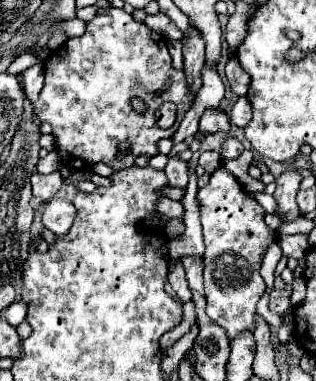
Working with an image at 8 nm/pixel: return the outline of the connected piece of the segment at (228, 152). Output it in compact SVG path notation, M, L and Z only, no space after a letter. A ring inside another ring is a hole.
M227 135L227 139L223 141L223 151L221 151L221 159L223 159L223 163L229 161L229 159L239 157L241 151L243 151L243 145L241 145L239 141L235 141L231 135Z

